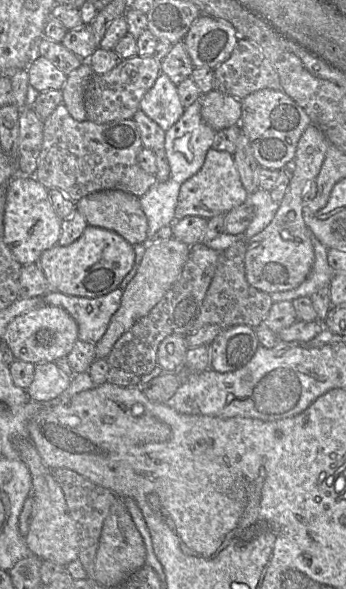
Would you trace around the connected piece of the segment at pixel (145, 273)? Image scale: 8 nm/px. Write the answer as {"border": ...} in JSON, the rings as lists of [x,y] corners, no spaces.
{"border":[[[175,238],[152,244],[146,248],[137,273],[123,291],[119,308],[111,317],[103,337],[95,344],[97,358],[106,359],[117,340],[162,299],[179,278],[189,253],[190,246]]]}

